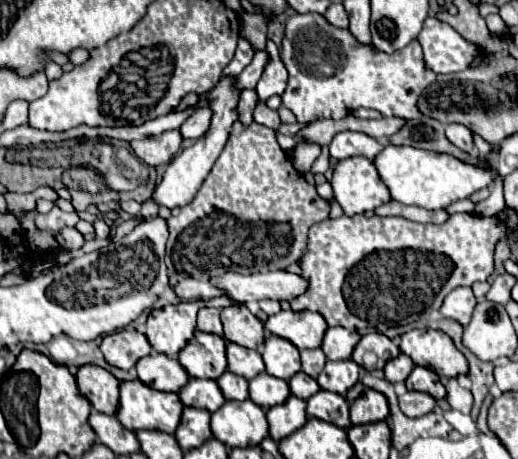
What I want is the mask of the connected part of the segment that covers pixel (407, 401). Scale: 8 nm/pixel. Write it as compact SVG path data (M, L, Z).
M406 392L398 400L400 400L400 410L410 418L424 416L436 408L436 400L426 392Z

